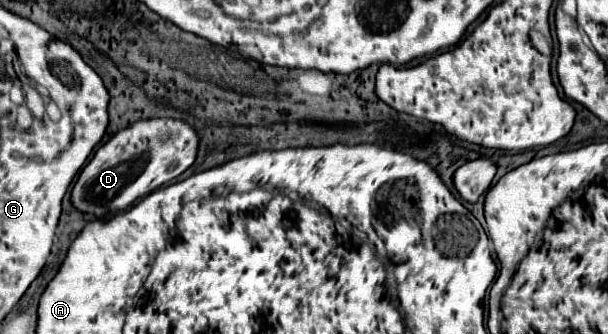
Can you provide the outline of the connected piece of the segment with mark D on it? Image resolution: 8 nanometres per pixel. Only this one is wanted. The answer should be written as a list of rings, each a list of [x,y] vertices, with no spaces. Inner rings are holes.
[[[149,118],[117,132],[107,144],[99,146],[93,160],[83,168],[73,186],[71,202],[77,210],[105,216],[113,210],[129,208],[137,198],[151,194],[169,180],[183,174],[197,158],[199,134],[177,118]]]

